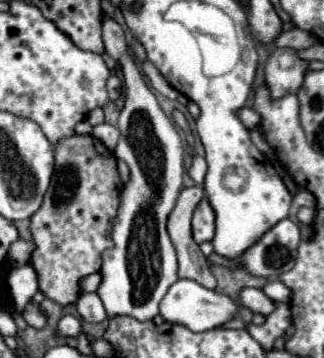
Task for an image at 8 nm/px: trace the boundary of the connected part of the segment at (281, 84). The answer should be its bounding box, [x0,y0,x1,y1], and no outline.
[265,48,307,100]

